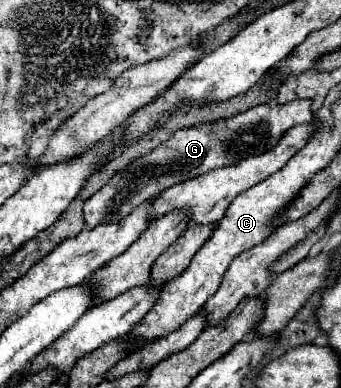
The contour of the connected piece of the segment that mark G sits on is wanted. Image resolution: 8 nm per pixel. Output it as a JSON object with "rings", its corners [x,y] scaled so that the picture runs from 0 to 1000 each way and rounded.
{"rings":[[[856,258],[845,268],[745,273],[716,294],[534,330],[446,392],[428,392],[364,428],[346,448],[323,459],[311,479],[299,479],[258,521],[246,521],[246,572],[270,593],[287,577],[358,567],[399,531],[463,505],[504,474],[592,454],[628,433],[680,428],[704,412],[721,412],[727,402],[774,397],[780,387],[809,376],[833,340],[850,335],[862,320],[897,320],[915,309],[921,299],[909,284],[909,258]]]}

